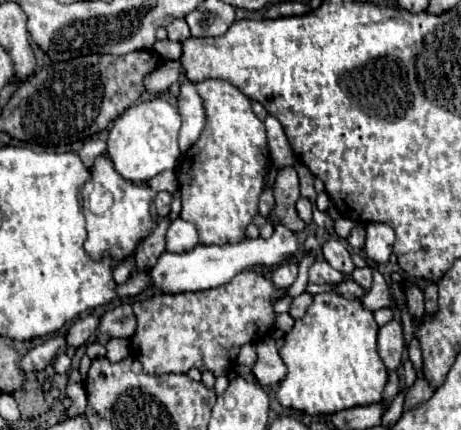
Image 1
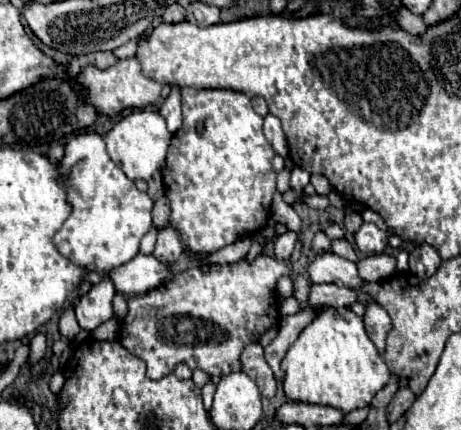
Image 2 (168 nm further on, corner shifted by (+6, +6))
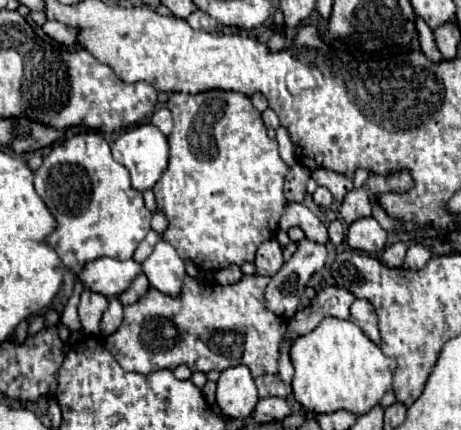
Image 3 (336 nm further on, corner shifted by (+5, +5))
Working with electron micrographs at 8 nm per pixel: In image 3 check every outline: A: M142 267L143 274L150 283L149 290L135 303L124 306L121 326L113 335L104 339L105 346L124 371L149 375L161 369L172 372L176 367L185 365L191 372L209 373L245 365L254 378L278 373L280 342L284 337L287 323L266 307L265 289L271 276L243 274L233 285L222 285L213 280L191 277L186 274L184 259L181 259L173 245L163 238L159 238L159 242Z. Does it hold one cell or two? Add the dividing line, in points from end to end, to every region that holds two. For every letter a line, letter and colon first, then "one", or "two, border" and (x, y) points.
A: two, border (186, 274), (182, 279), (179, 293), (175, 296), (150, 286)

